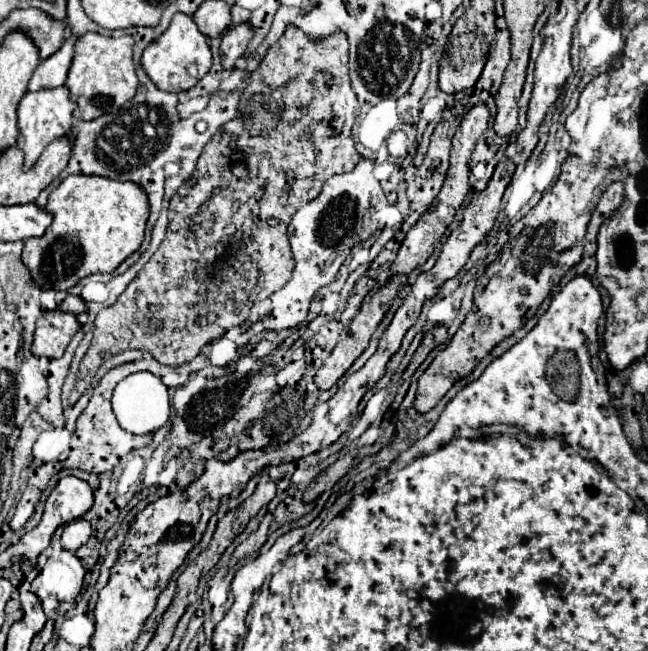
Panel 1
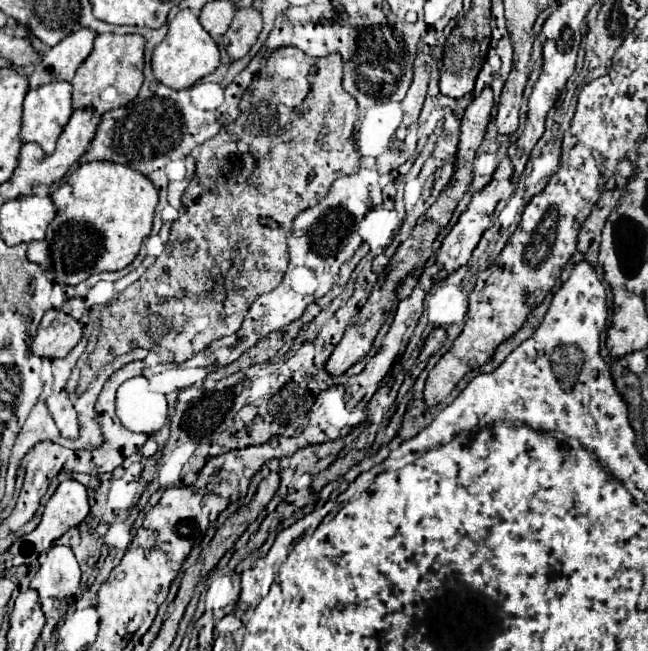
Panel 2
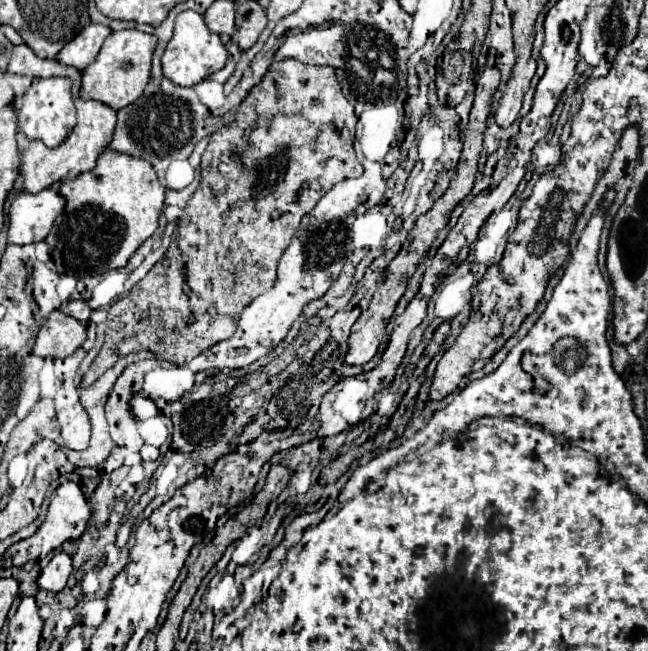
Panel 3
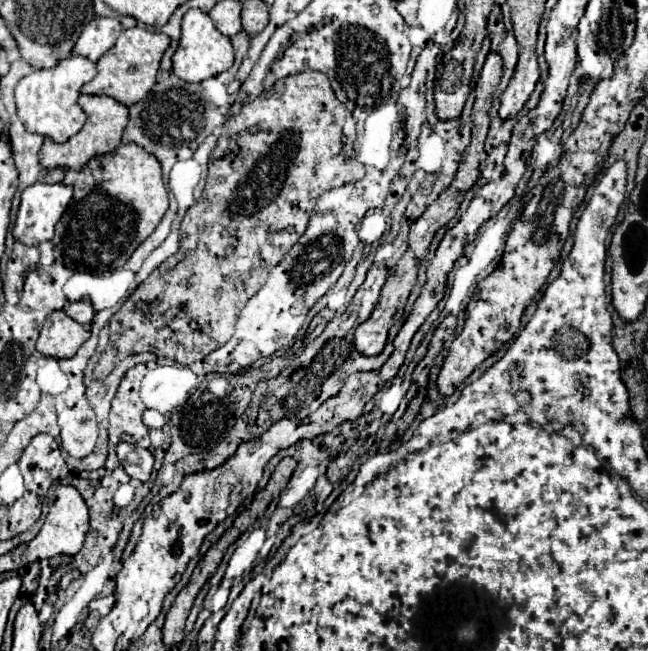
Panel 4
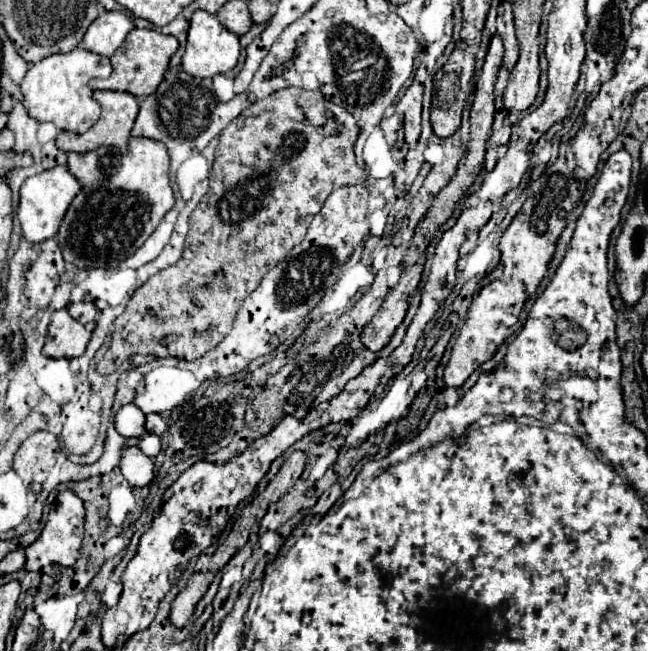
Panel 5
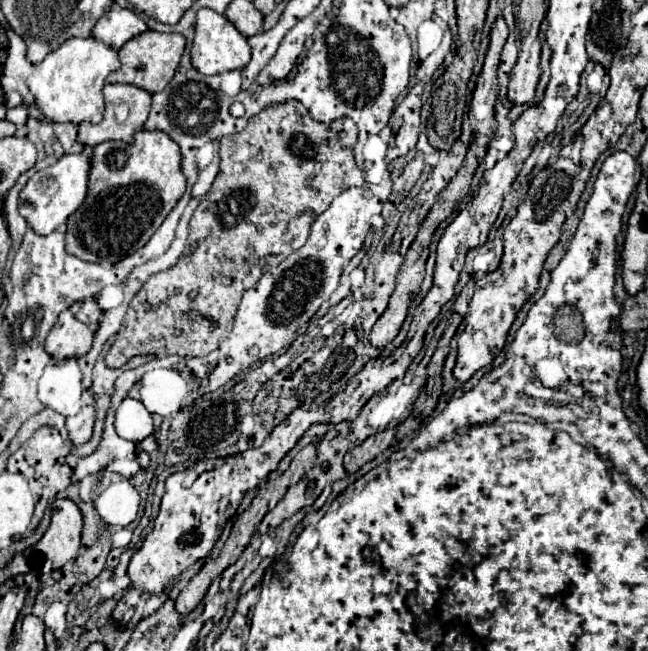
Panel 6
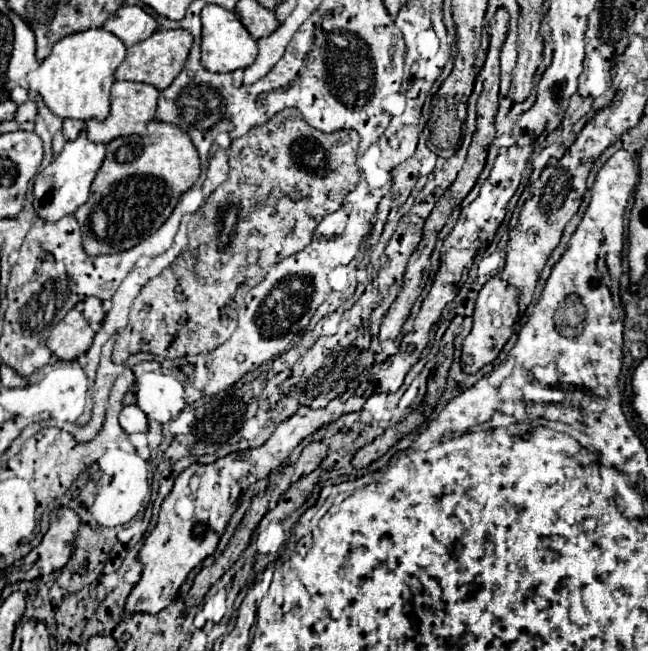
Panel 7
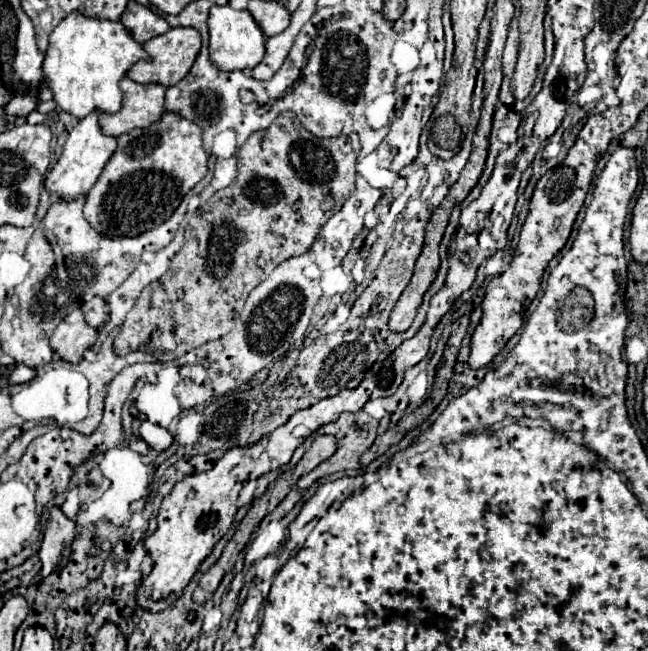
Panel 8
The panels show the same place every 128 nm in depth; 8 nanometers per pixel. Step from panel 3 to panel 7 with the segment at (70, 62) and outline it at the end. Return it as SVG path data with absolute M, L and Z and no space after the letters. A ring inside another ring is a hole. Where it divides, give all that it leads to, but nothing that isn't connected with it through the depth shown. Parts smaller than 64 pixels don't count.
M124 4L112 18L108 18L108 22L104 22L102 30L116 34L126 46L132 46L150 38L158 30L158 24L140 6Z

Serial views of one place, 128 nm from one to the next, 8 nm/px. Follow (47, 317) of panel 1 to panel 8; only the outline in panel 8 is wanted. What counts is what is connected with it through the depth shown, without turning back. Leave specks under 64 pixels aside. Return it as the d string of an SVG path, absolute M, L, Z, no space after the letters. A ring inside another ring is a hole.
M74 308L52 332L50 346L62 360L78 364L84 350L88 350L96 342L96 338L98 332L86 324L82 310Z

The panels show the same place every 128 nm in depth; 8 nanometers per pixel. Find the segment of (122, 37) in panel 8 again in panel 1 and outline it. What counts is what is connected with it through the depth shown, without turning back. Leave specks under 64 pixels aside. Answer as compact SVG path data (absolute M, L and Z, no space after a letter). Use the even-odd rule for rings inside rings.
M64 86L52 88L52 90L38 90L38 92L26 92L24 98L18 104L18 142L16 146L24 152L24 170L30 170L36 160L40 158L42 150L58 138L64 138L72 128L72 112L76 104L70 100L68 90Z

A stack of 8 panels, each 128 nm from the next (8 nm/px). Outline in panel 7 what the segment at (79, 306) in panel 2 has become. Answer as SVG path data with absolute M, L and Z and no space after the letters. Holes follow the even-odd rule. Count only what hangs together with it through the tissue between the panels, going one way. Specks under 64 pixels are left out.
M88 298L82 302L82 314L84 318L92 324L92 326L98 326L102 320L104 320L104 310L102 310L102 302L98 298Z

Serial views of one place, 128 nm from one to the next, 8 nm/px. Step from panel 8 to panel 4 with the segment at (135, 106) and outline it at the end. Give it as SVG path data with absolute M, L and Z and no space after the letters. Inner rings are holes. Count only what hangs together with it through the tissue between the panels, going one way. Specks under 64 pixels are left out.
M80 96L78 104L88 116L84 128L64 144L54 144L50 138L44 138L44 144L38 154L40 166L44 170L52 170L58 166L68 168L68 170L82 170L90 158L100 156L100 154L112 154L120 146L122 132L128 124L128 108L108 96Z

